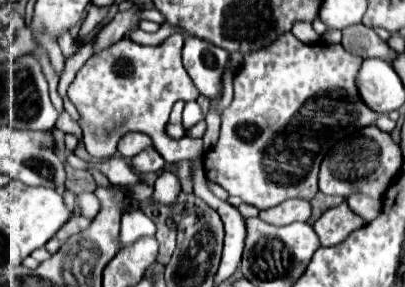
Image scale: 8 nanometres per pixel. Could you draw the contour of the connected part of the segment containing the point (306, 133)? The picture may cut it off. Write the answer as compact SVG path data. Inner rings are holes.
M281 34L277 42L243 56L243 66L235 72L233 102L221 112L221 134L217 144L203 154L203 166L209 182L219 184L231 196L241 196L243 202L259 210L273 208L289 198L311 200L317 194L319 164L327 150L347 134L375 124L377 114L359 98L355 76L361 58L349 54L341 44L305 44L293 34Z

